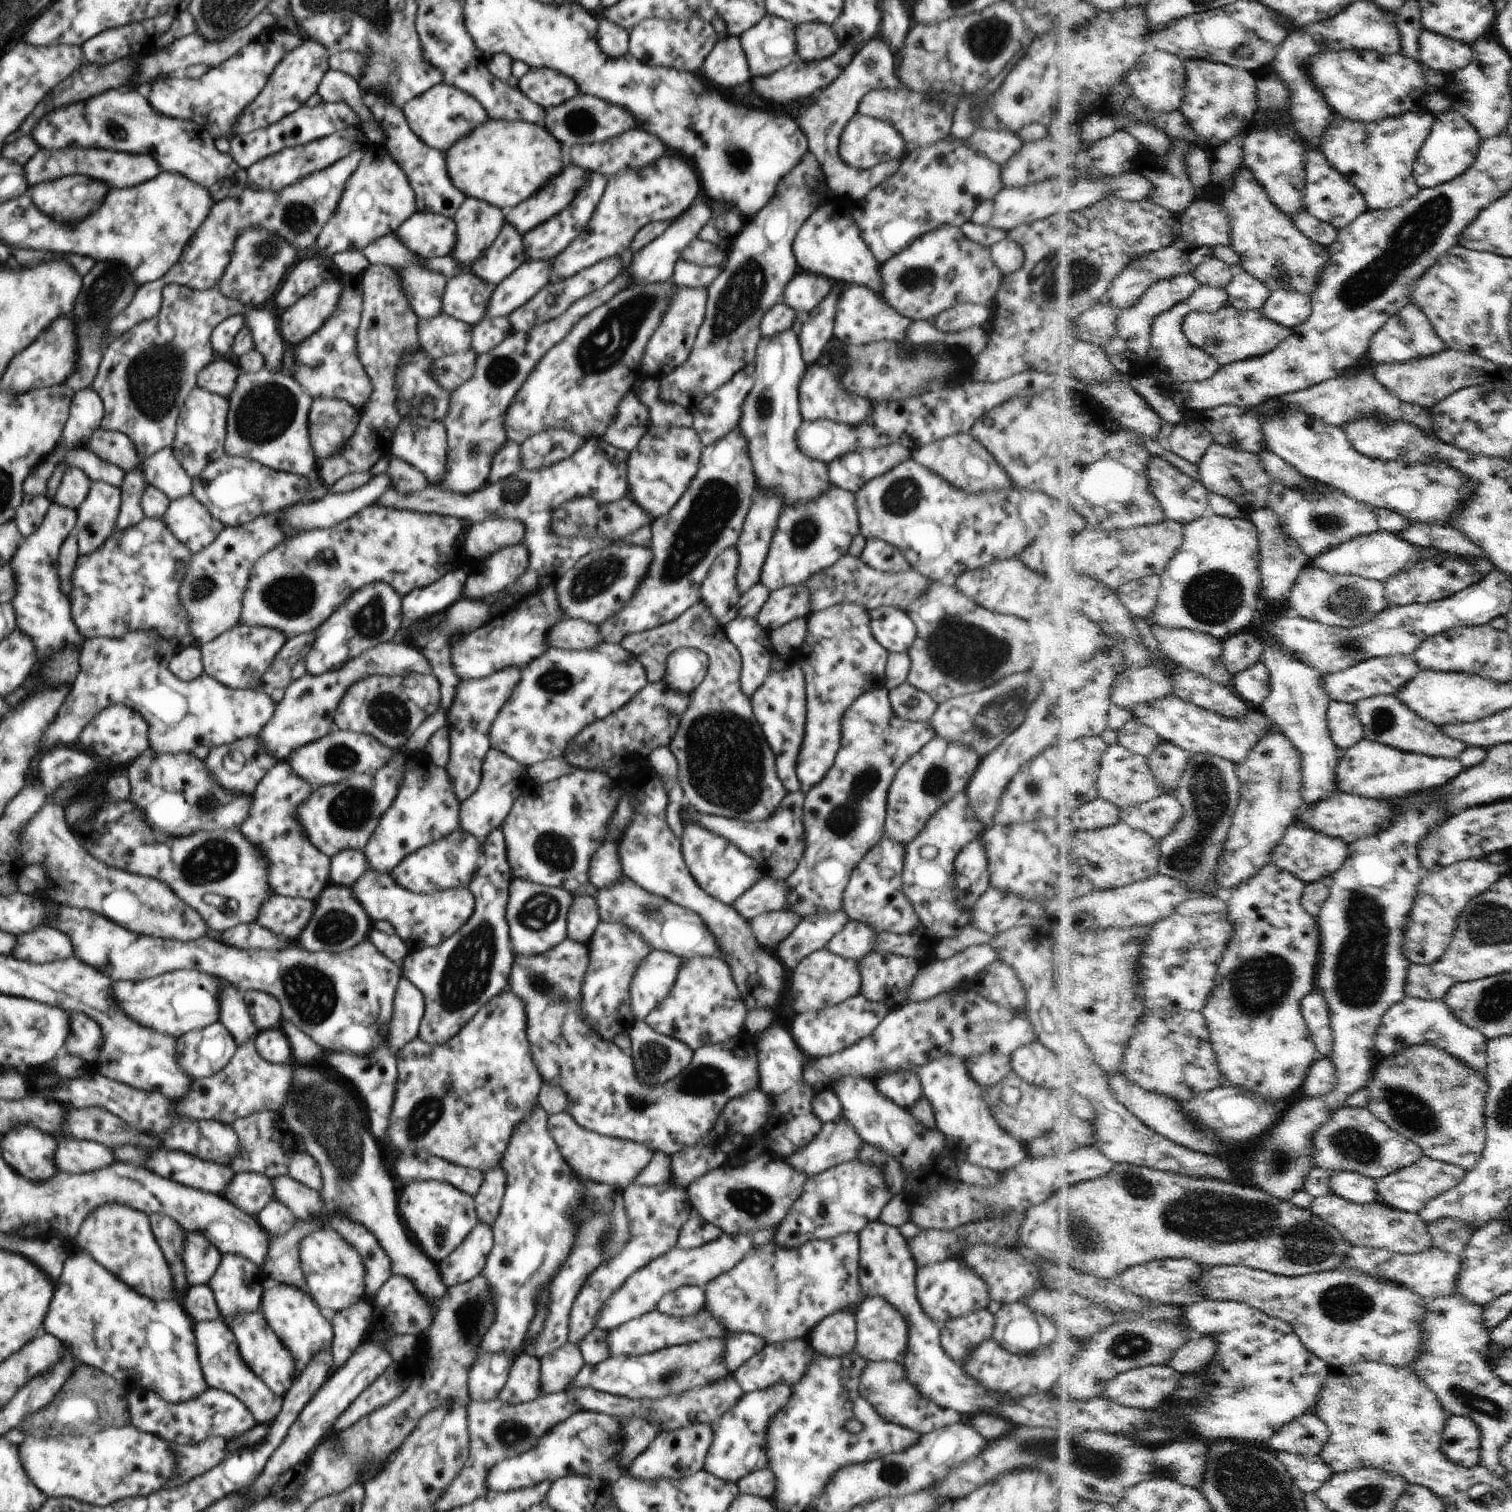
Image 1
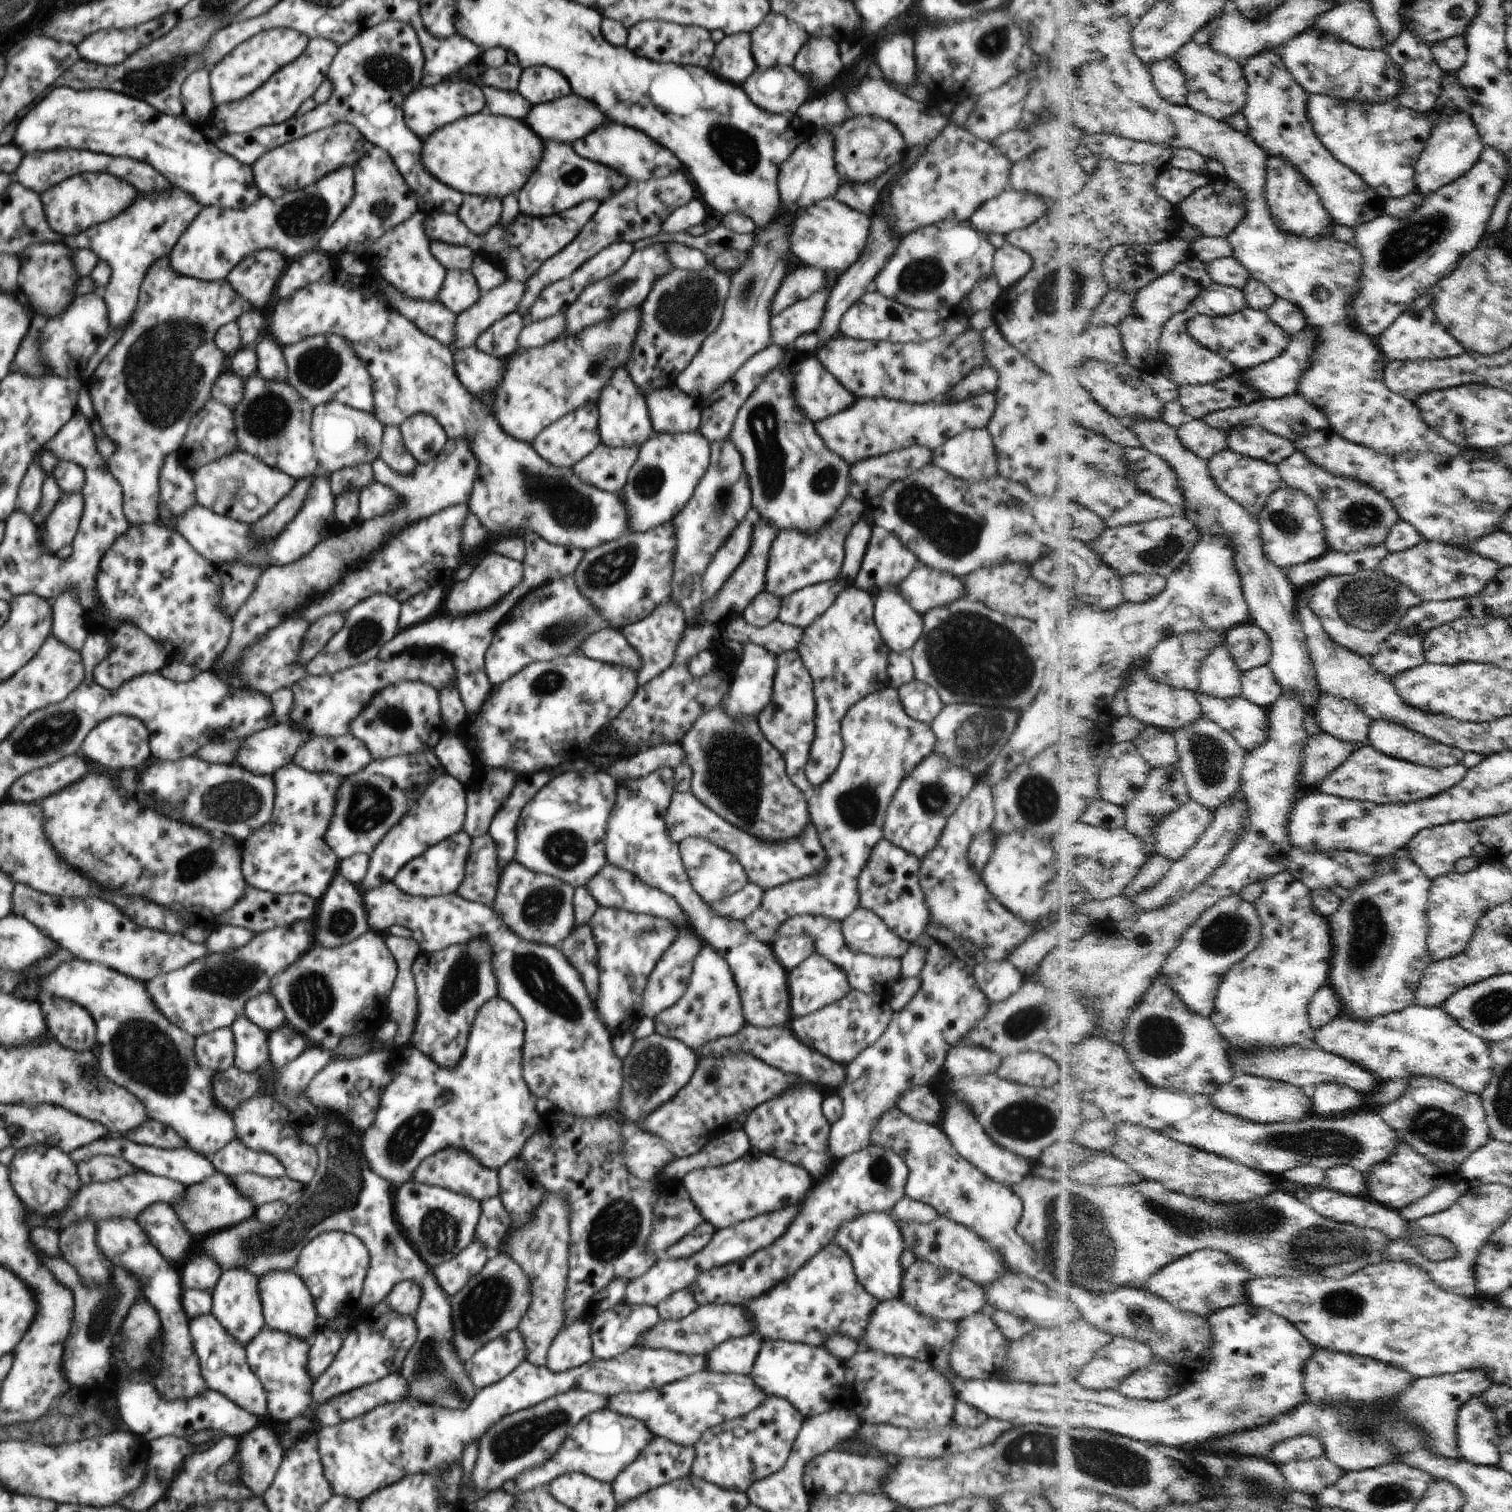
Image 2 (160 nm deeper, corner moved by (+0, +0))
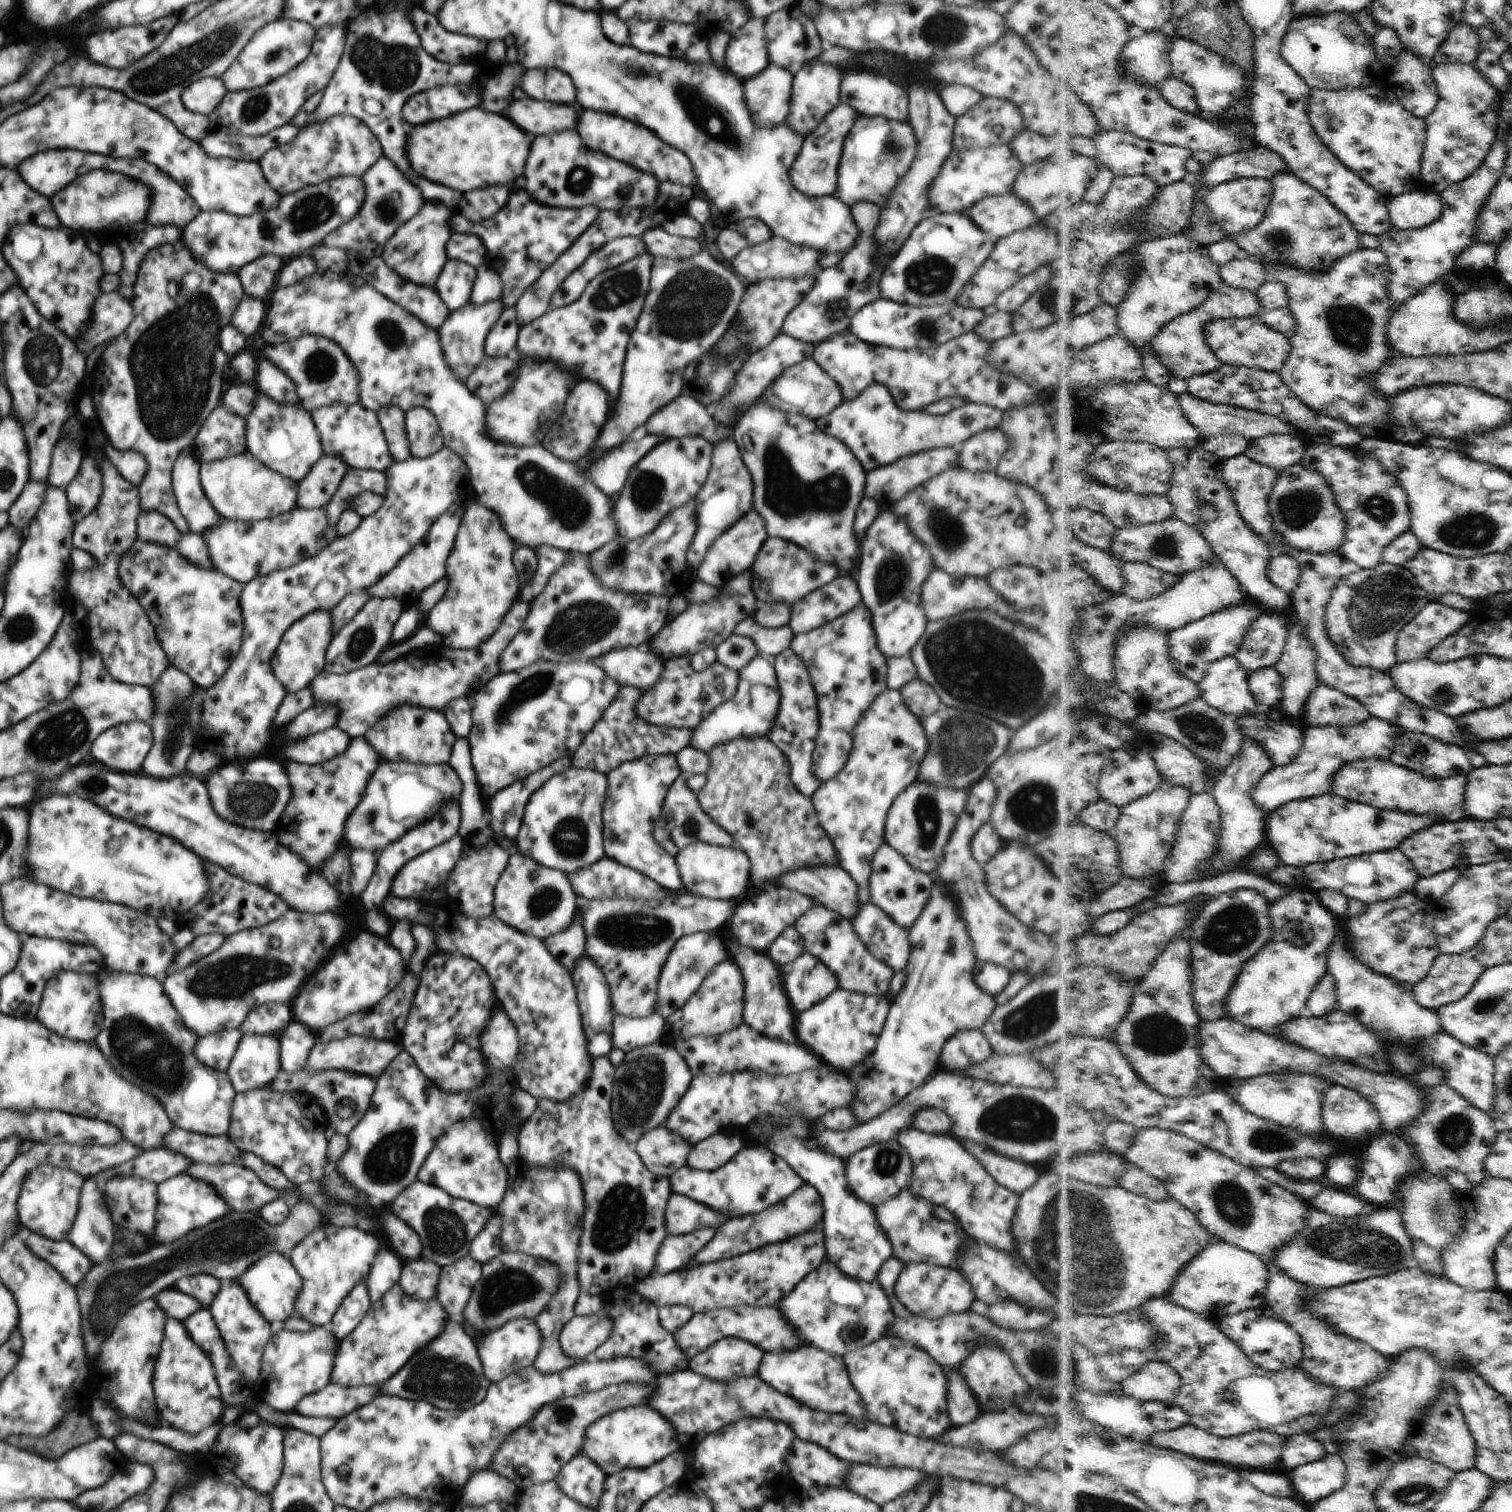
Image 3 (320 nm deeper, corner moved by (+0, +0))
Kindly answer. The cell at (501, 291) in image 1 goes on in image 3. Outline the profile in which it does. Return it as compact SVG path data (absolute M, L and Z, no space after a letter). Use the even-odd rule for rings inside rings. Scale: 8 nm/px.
M500 299L483 305L475 305L472 302L468 302L462 308L449 311L448 318L440 328L437 328L441 340L443 358L446 359L446 364L457 376L457 379L464 384L469 379L471 372L474 372L474 369L485 357L486 337L492 325L500 318L505 307Z

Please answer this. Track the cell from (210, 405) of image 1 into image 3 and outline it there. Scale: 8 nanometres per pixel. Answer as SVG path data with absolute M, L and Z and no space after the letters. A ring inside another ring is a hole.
M219 404L204 421L192 444L200 463L233 457L247 450L245 418Z

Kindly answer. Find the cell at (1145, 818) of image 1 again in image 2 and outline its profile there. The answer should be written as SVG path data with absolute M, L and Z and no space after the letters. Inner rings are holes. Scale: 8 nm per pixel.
M1192 799L1184 806L1181 806L1176 812L1170 814L1164 822L1161 822L1161 824L1154 829L1158 842L1155 849L1158 850L1158 854L1164 855L1174 862L1181 861L1184 857L1189 856L1189 852L1197 846L1216 820L1217 813L1209 806Z

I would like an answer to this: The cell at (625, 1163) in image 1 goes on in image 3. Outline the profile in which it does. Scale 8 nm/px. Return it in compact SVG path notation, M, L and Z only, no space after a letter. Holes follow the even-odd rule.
M664 1124L645 1132L634 1147L652 1174L666 1178L687 1164L693 1149L681 1134L668 1130Z

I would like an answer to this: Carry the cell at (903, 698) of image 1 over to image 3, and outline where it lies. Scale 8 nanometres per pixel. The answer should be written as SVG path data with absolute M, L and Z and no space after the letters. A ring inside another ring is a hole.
M918 676L907 682L899 691L903 701L920 720L934 714L942 705L932 686Z

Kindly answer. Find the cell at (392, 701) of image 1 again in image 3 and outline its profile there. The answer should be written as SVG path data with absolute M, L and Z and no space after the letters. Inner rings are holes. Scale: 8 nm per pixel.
M402 706L398 710L392 710L386 718L382 718L382 722L377 722L372 730L366 731L366 740L376 748L382 760L425 765L448 763L456 739L457 736L443 711L414 706Z

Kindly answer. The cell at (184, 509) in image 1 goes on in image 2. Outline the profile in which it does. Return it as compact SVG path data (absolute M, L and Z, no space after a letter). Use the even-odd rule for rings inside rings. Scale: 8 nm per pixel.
M318 472L318 476L309 488L309 496L306 497L298 514L269 541L255 541L251 524L228 518L227 515L219 515L213 510L196 503L177 520L177 532L180 533L192 548L201 554L213 565L230 565L239 559L249 567L266 568L270 565L287 565L300 556L306 556L322 538L330 534L330 528L335 520L335 496L332 494L328 474Z

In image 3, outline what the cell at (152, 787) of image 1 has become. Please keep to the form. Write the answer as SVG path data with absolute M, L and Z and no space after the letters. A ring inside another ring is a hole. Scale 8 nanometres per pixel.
M252 758L246 762L230 762L216 768L206 778L206 788L210 800L220 818L240 824L244 828L256 828L262 832L272 832L280 820L288 800L292 798L288 774L284 766L274 758Z

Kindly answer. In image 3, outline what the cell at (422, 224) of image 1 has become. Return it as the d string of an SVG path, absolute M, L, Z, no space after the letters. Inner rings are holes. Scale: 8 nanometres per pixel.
M522 188L511 191L508 202L492 218L474 222L457 213L449 227L453 234L472 233L479 236L487 251L496 254L495 266L503 282L500 300L504 306L514 307L525 290L597 219L599 211L592 205L566 210L544 206L534 202Z

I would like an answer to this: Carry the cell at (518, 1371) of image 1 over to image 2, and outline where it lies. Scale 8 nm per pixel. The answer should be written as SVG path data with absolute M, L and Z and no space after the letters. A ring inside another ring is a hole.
M640 1346L630 1347L610 1360L592 1358L582 1366L559 1373L524 1360L502 1380L478 1390L464 1410L430 1406L409 1397L376 1406L372 1412L363 1414L362 1420L354 1418L328 1428L316 1428L323 1473L332 1494L354 1499L360 1504L373 1492L390 1486L384 1484L384 1478L394 1484L408 1474L442 1472L458 1465L466 1446L478 1442L495 1422L532 1408L547 1398L572 1389L609 1396L637 1393L704 1371L705 1362L705 1355Z

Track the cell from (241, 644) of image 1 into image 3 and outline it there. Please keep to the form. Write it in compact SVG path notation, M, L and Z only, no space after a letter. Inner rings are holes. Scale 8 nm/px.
M318 609L303 615L301 619L288 627L288 630L282 635L274 658L272 658L274 674L286 686L288 692L296 692L296 690L310 686L314 677L323 671L325 654L333 636L331 611Z

